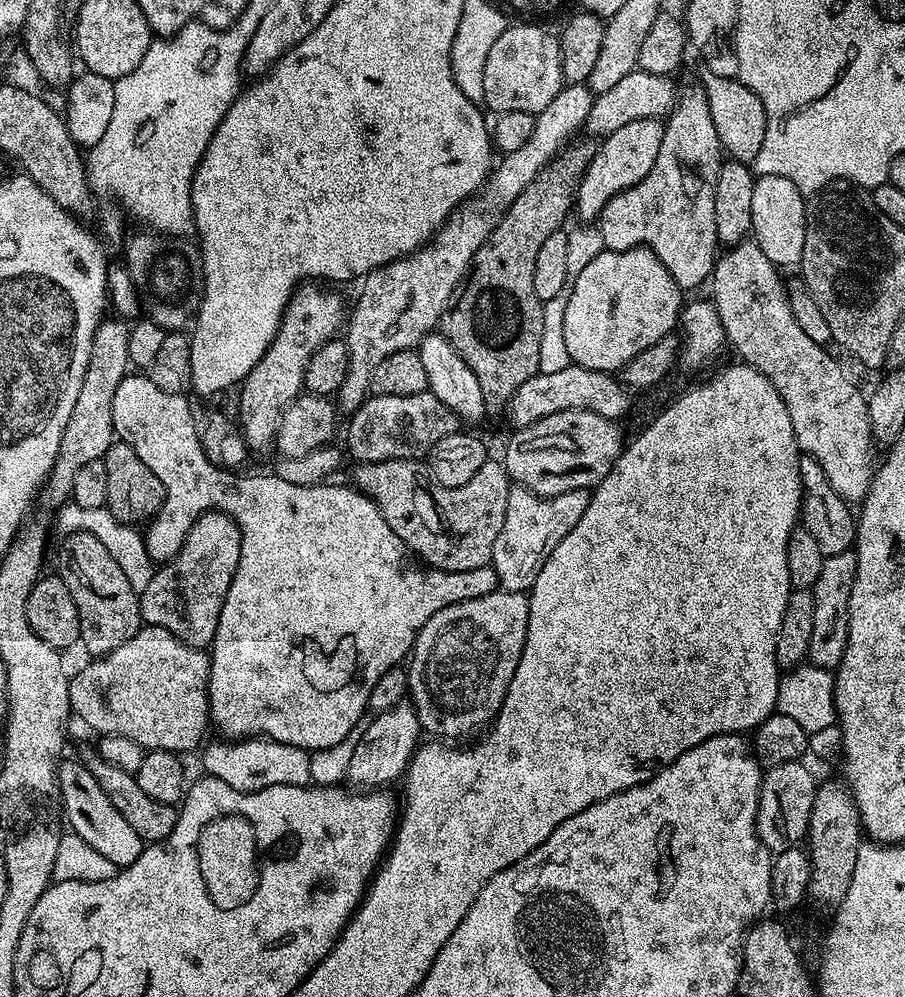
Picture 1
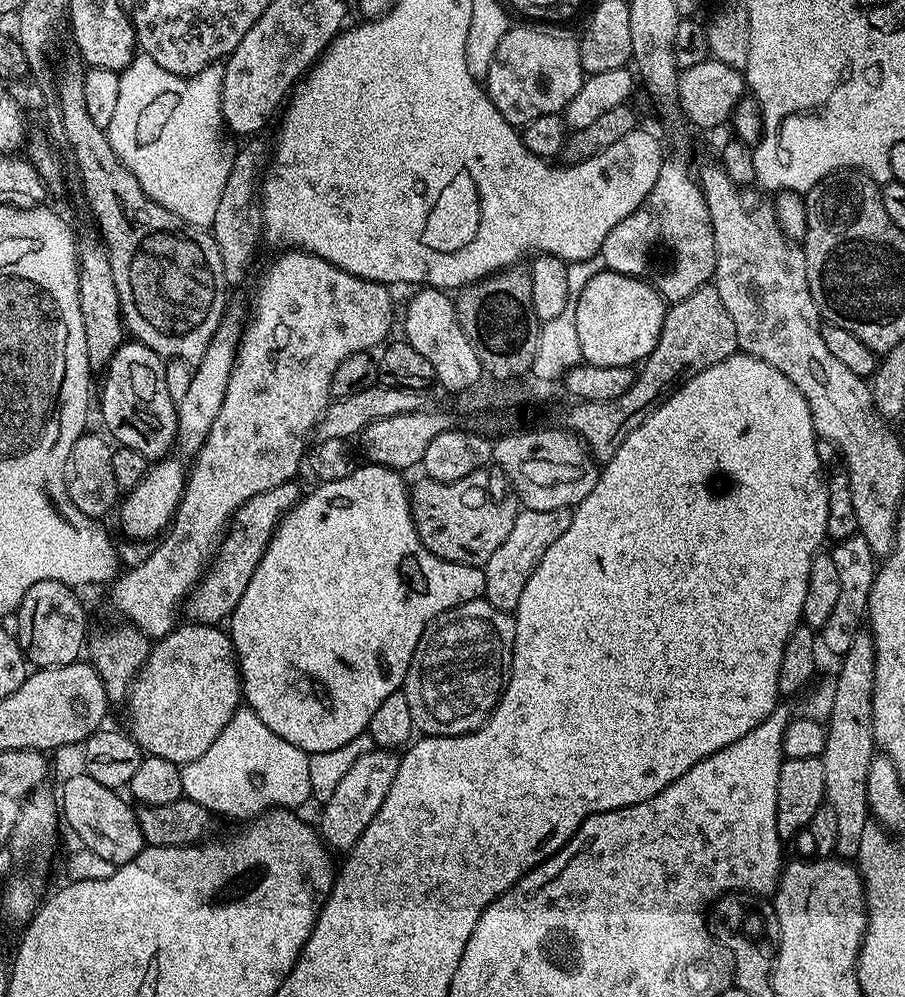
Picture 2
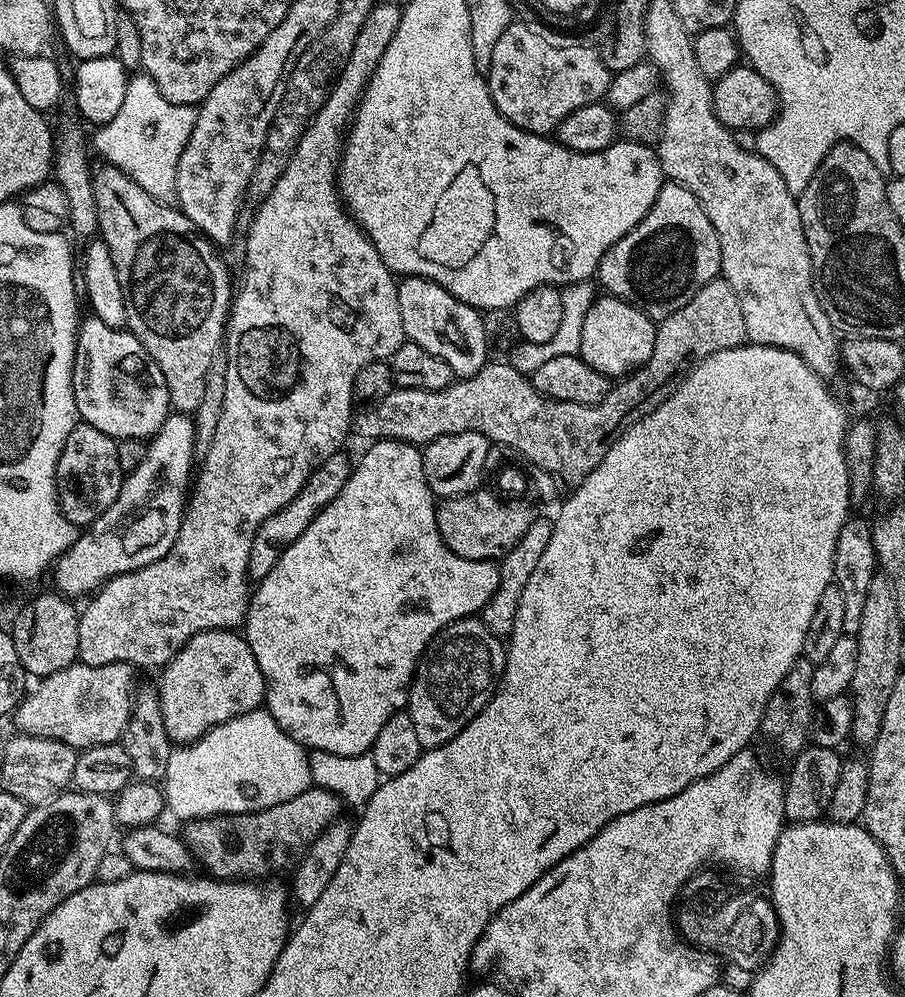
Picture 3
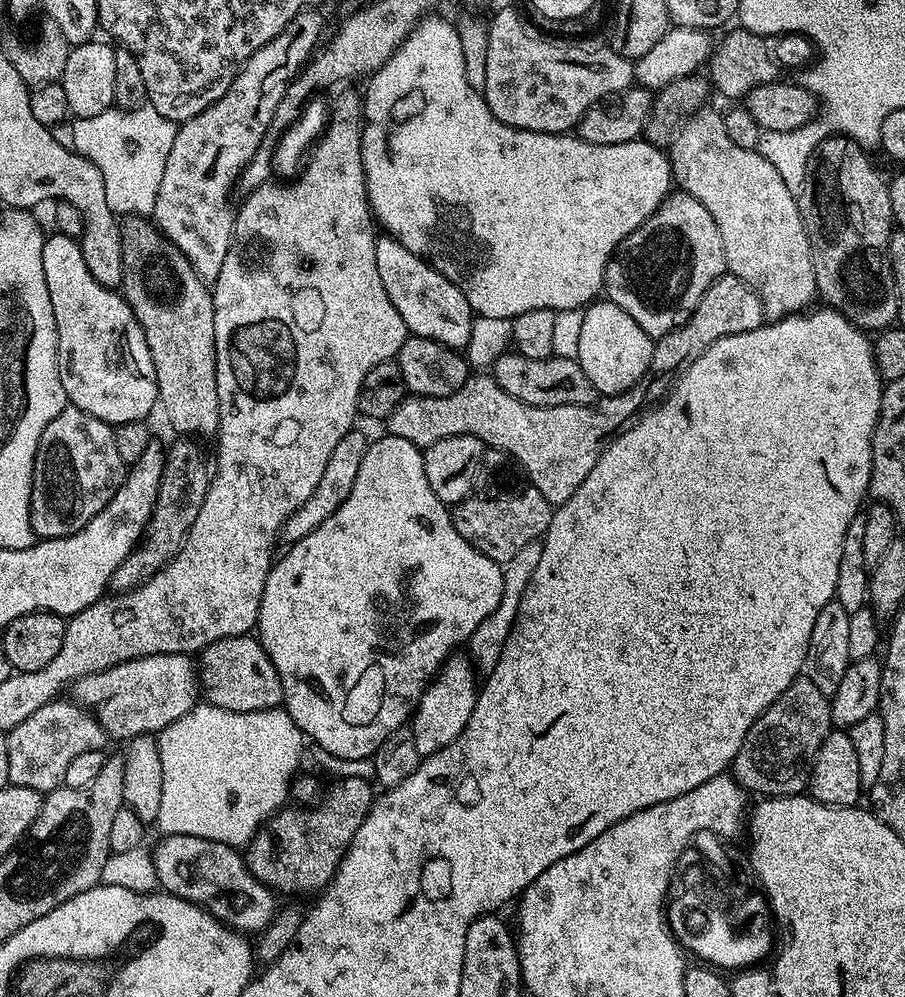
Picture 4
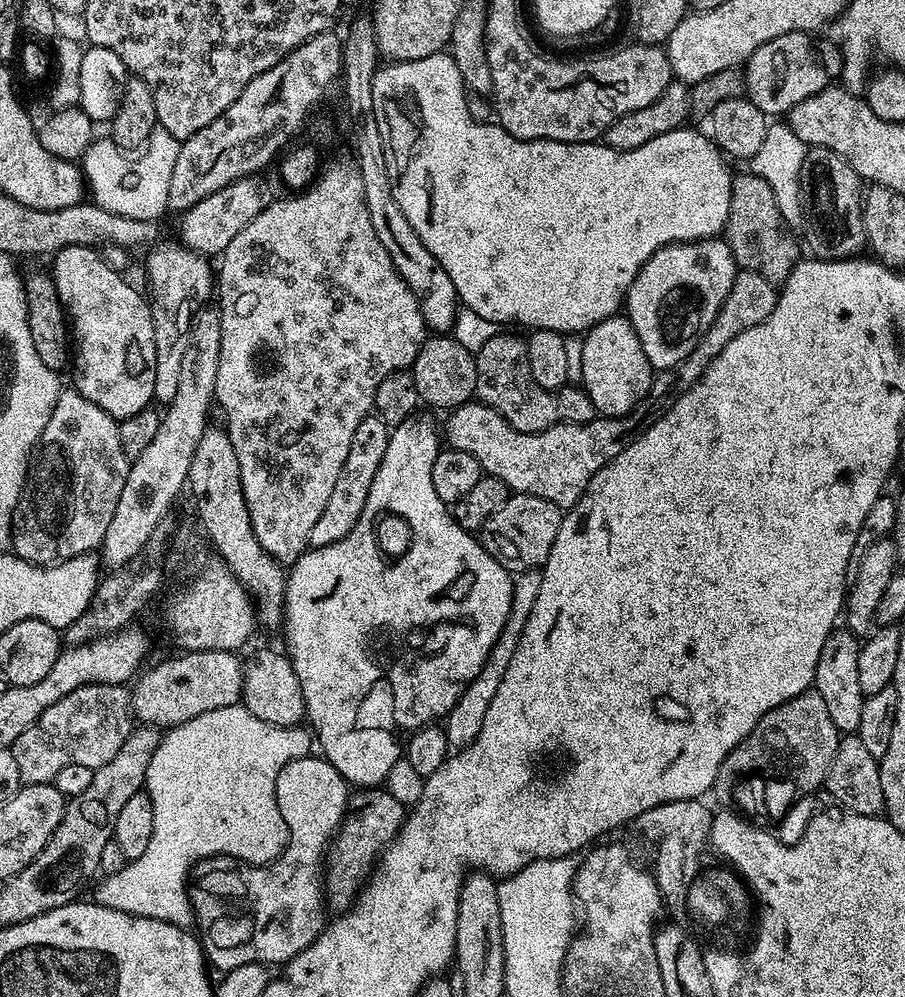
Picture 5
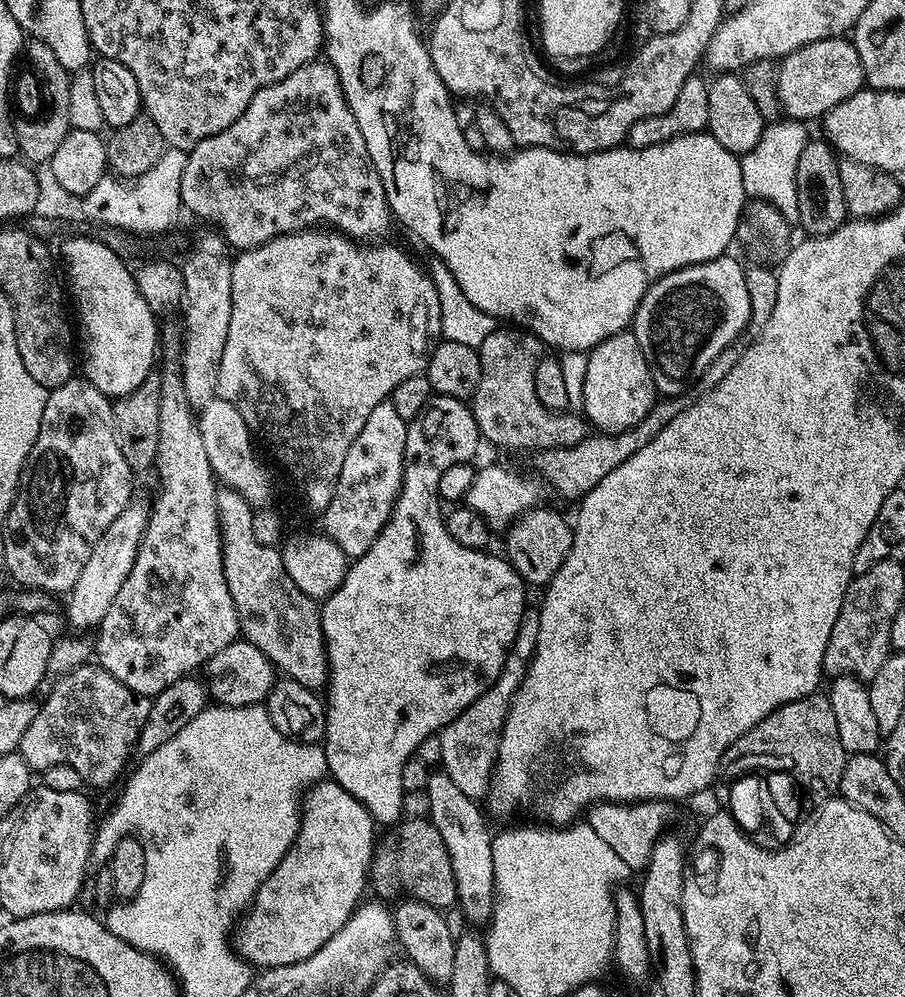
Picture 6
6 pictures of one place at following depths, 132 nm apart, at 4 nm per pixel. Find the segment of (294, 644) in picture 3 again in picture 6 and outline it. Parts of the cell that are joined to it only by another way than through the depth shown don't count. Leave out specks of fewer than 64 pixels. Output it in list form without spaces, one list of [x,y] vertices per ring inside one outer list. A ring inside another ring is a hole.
[[[433,395],[432,399],[428,401],[428,405],[422,410],[422,414],[418,414],[418,418],[408,421],[404,477],[400,493],[396,495],[396,504],[392,508],[386,526],[378,534],[374,546],[370,546],[370,550],[366,550],[366,554],[355,557],[347,565],[344,581],[330,593],[320,608],[324,645],[328,651],[326,730],[322,741],[328,771],[331,779],[342,786],[342,790],[354,794],[354,798],[366,806],[366,810],[377,825],[392,823],[395,825],[401,819],[405,794],[402,786],[402,766],[406,766],[406,762],[419,753],[416,751],[419,750],[420,743],[431,732],[433,734],[443,732],[447,724],[454,722],[454,718],[458,718],[458,714],[462,714],[462,710],[466,710],[466,706],[470,706],[470,702],[474,702],[474,698],[481,696],[498,678],[504,665],[504,656],[508,653],[508,647],[514,642],[514,638],[518,634],[518,626],[524,617],[526,585],[523,578],[512,569],[512,565],[503,555],[491,556],[491,551],[488,550],[479,552],[478,550],[470,550],[466,546],[458,546],[458,542],[454,542],[454,538],[450,538],[444,525],[444,516],[442,511],[440,512],[442,501],[438,490],[438,478],[442,478],[442,470],[450,470],[450,466],[455,464],[469,463],[479,444],[482,444],[482,437],[474,422],[471,407],[462,400],[455,400],[449,396]]]

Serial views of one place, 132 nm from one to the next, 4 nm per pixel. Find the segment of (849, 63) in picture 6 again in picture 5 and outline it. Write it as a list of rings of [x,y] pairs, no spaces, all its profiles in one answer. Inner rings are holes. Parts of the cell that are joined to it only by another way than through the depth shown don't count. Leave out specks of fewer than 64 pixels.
[[[806,32],[782,34],[782,38],[770,38],[770,42],[762,42],[762,46],[758,46],[758,50],[754,50],[754,54],[750,54],[750,58],[744,61],[742,71],[746,99],[758,106],[758,110],[762,110],[765,116],[783,117],[791,108],[798,106],[798,102],[806,102],[806,98],[829,87],[828,72],[824,69],[823,62],[816,57],[816,48],[812,45],[812,40],[813,37]]]

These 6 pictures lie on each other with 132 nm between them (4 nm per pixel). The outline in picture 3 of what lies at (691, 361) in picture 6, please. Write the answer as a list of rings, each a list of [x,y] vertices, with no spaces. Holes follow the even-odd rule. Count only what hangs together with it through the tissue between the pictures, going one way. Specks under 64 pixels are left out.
[[[665,182],[642,222],[606,250],[598,284],[607,295],[617,296],[659,322],[682,310],[702,286],[720,275],[720,243],[706,210],[690,190]]]

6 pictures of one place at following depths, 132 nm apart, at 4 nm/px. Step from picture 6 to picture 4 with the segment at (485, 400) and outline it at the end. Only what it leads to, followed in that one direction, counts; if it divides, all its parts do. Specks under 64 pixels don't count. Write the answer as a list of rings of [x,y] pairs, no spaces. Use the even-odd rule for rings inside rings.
[[[508,350],[498,357],[490,368],[490,375],[514,398],[526,402],[530,406],[545,408],[546,406],[592,406],[597,403],[596,387],[586,378],[582,366],[570,358],[549,356],[546,360],[531,360],[521,356],[515,350]]]

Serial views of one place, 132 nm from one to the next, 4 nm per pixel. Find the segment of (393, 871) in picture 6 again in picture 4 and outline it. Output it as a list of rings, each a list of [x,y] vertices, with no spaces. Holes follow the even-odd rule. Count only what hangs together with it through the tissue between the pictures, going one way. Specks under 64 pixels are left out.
[[[348,776],[333,784],[336,785],[329,792],[327,789],[322,799],[311,806],[281,808],[260,827],[246,846],[243,858],[250,874],[254,874],[258,882],[273,892],[285,892],[288,896],[323,892],[338,870],[348,847],[354,842],[354,834],[358,834],[358,828],[374,803],[373,785],[357,776]]]

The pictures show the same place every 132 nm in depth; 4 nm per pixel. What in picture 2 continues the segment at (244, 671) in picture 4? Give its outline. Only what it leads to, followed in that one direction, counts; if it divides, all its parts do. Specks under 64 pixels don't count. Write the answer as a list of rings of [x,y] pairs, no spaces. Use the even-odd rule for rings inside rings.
[[[184,622],[151,645],[142,670],[132,681],[126,701],[128,716],[132,719],[130,735],[141,752],[181,766],[194,762],[194,758],[202,758],[202,754],[214,746],[214,738],[222,734],[236,709],[241,707],[240,665],[232,637],[222,629],[215,624]]]

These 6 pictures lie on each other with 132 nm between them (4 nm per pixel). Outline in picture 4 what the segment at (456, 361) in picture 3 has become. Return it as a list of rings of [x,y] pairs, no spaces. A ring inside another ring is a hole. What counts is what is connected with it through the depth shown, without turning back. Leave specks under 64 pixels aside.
[[[377,235],[376,257],[378,274],[382,274],[382,286],[386,286],[386,294],[390,302],[394,302],[394,310],[402,314],[402,322],[408,327],[409,333],[430,338],[447,348],[466,349],[471,340],[474,319],[470,302],[466,302],[466,294],[462,294],[462,290],[458,290],[450,278],[438,274],[438,270],[434,270],[428,261],[406,250],[402,242],[390,235]]]

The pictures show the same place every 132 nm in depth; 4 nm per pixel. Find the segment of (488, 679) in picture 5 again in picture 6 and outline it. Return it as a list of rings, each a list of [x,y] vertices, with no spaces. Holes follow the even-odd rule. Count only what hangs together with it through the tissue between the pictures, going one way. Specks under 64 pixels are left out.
[[[525,607],[524,617],[518,626],[518,634],[508,647],[498,678],[481,696],[474,698],[474,702],[470,702],[470,706],[466,706],[466,710],[462,710],[458,718],[454,718],[454,722],[447,724],[443,732],[439,733],[440,760],[444,763],[441,764],[442,771],[452,779],[454,786],[458,786],[458,790],[462,790],[462,794],[466,794],[474,801],[487,797],[488,788],[492,785],[492,772],[496,768],[496,755],[506,714],[514,702],[514,694],[518,694],[518,686],[522,686],[528,673],[532,655],[538,646],[539,629],[539,607]]]

